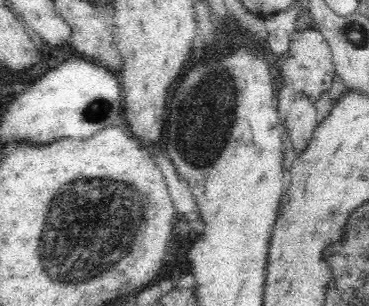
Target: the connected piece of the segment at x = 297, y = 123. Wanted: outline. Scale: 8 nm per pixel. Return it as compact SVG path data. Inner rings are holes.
M299 95L293 99L286 117L287 142L295 148L298 155L303 154L311 142L317 122L317 110L309 98Z

